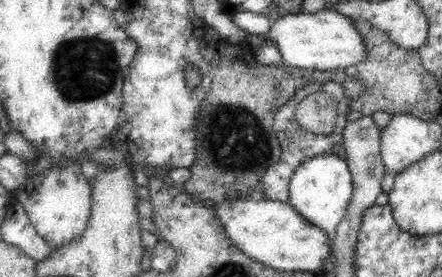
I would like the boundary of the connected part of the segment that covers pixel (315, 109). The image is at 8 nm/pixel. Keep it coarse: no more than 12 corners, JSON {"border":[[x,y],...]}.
{"border":[[314,91],[293,115],[312,135],[329,136],[339,117],[331,94]]}

